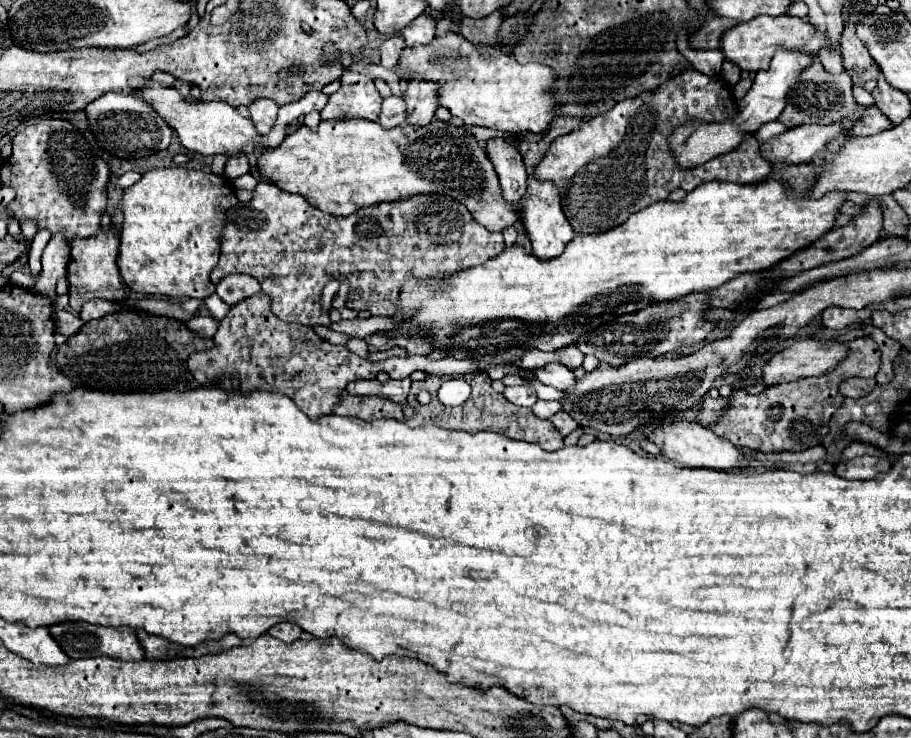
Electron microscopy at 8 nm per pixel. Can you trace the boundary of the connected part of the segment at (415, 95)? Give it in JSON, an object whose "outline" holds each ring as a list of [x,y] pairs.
{"outline":[[[412,79],[406,85],[406,99],[408,99],[408,123],[412,125],[426,125],[434,119],[438,109],[438,83]]]}

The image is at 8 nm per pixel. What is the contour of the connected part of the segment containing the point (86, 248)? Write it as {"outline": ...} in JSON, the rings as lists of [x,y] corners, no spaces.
{"outline":[[[114,229],[108,233],[100,231],[98,237],[76,241],[76,245],[72,245],[68,263],[68,283],[70,283],[70,307],[74,313],[80,313],[82,305],[92,299],[106,299],[112,303],[120,303],[128,297],[120,281],[116,257],[118,257],[118,235]]]}

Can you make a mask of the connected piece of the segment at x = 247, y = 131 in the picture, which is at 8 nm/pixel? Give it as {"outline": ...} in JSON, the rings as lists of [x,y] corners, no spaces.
{"outline":[[[136,81],[136,95],[144,97],[146,101],[152,101],[152,107],[166,119],[166,123],[176,129],[180,143],[196,153],[202,155],[224,155],[228,159],[232,157],[240,157],[246,155],[246,147],[250,143],[254,143],[254,153],[262,155],[264,151],[268,151],[270,147],[258,145],[256,139],[260,137],[260,133],[256,131],[254,123],[246,117],[242,117],[234,107],[222,103],[222,101],[188,101],[182,99],[180,93],[174,87],[166,87],[162,83],[156,81]]]}

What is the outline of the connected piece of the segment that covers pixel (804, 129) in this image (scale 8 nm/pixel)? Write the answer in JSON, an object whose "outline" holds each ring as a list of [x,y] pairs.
{"outline":[[[858,105],[858,109],[856,109],[850,117],[844,117],[842,121],[836,121],[836,123],[830,123],[830,125],[800,125],[800,127],[792,127],[792,129],[788,129],[786,133],[782,133],[780,137],[774,137],[772,141],[762,143],[762,145],[760,145],[760,147],[762,147],[762,153],[764,153],[764,157],[766,157],[768,161],[810,163],[810,159],[812,159],[816,153],[824,151],[826,145],[828,145],[832,139],[836,139],[842,131],[850,131],[850,129],[856,125],[856,121],[860,121],[860,117],[862,117],[866,111],[868,111],[868,107]]]}

